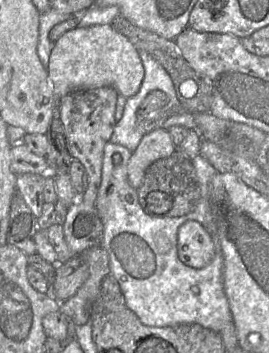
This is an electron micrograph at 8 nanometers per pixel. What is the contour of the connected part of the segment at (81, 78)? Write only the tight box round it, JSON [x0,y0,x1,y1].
[47,24,144,99]

